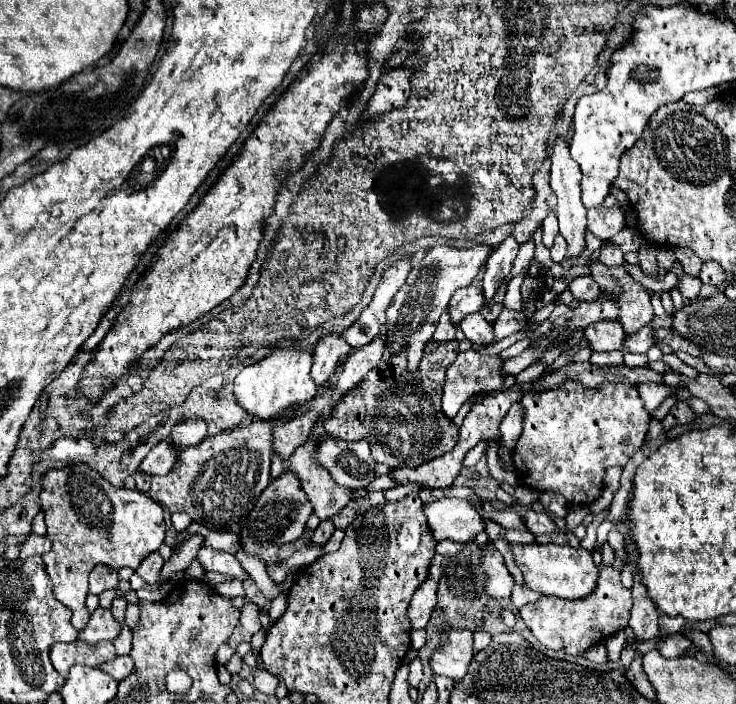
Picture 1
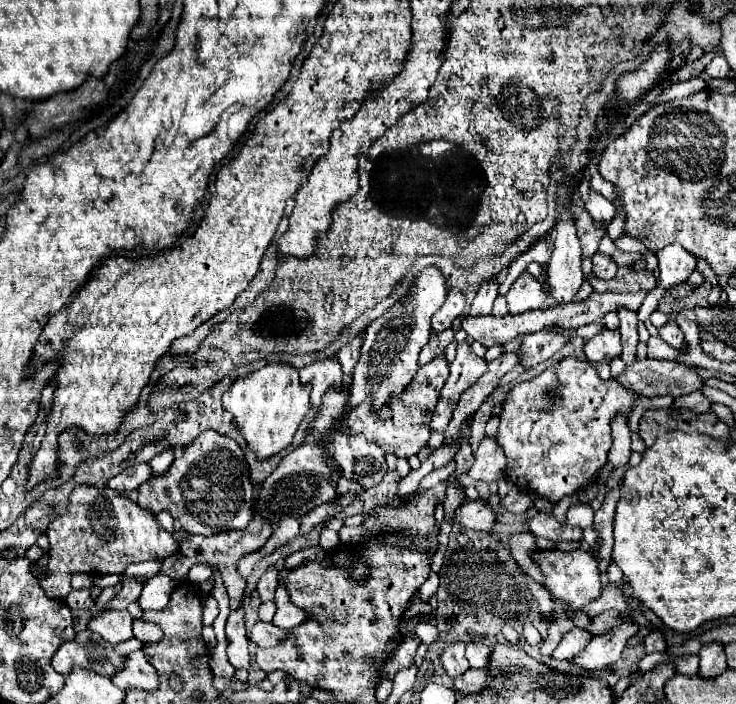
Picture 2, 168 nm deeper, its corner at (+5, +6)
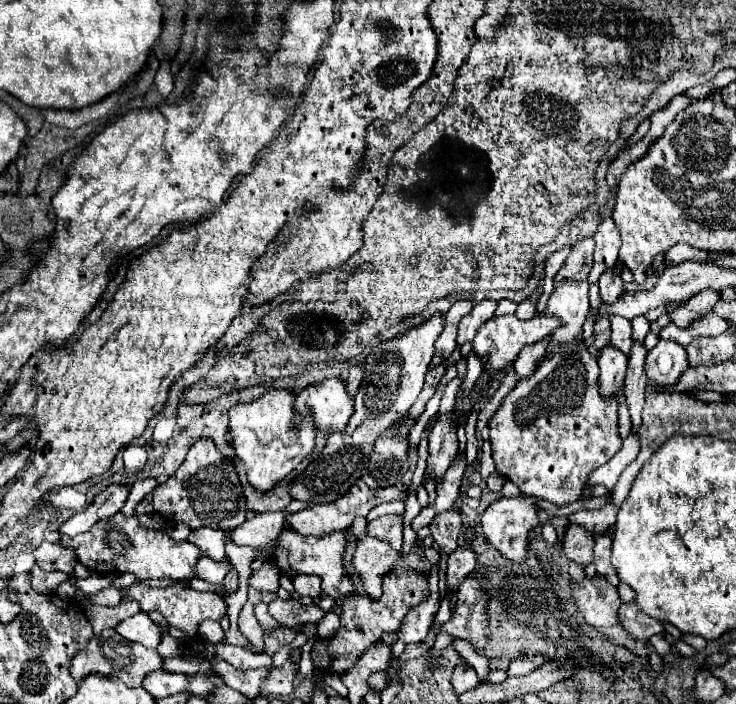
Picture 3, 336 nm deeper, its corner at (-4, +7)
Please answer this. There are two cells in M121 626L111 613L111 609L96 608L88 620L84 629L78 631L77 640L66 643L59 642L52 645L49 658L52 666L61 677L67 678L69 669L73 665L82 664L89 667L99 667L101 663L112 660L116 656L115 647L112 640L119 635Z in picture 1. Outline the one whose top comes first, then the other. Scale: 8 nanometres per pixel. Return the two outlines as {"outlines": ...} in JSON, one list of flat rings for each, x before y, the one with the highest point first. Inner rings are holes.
{"outlines":[[[96,608,84,629,78,631,77,640,89,646,104,641,111,641,119,635,121,626,111,613,111,609]],[[74,640,71,643,55,643,49,654,52,666,64,678,67,678,69,669,73,665,82,664,89,665,89,667,99,667,101,663,112,660,115,656,115,647,111,641,89,646,80,640]]]}

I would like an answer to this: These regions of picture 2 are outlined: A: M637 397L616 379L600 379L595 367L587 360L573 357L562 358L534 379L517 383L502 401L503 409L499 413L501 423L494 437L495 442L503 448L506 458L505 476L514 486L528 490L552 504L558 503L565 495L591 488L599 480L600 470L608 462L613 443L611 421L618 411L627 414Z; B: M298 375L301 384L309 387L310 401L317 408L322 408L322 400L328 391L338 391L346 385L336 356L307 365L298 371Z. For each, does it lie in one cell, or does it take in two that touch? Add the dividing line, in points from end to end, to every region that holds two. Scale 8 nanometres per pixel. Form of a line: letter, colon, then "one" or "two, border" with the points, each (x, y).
A: one
B: one

